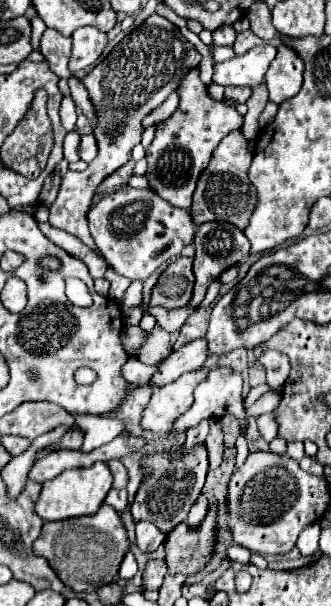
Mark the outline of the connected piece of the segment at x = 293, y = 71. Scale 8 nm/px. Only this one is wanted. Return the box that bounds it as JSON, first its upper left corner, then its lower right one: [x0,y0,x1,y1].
[265,45,305,105]

